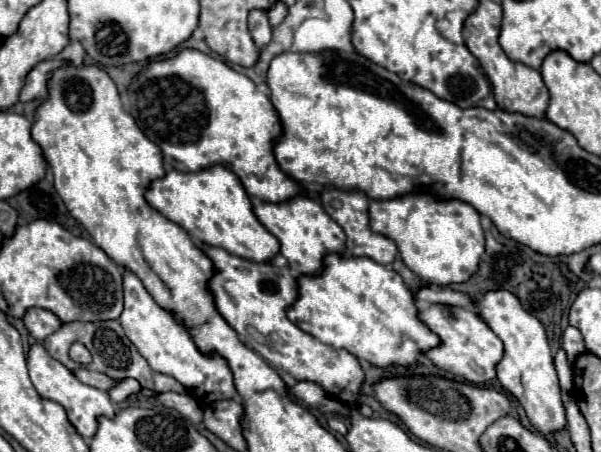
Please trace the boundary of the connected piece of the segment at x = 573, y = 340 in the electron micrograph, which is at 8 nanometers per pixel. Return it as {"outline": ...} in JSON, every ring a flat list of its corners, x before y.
{"outline":[[567,327,567,329,565,329,565,333,563,333,563,339,561,339,561,341,563,341,563,349,565,349,565,353,567,353,569,367,573,367,575,359,577,359,579,355,583,355,583,353,585,353,583,337,581,337,581,333,579,333,577,329]]}

